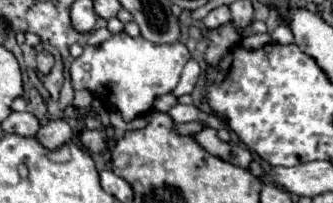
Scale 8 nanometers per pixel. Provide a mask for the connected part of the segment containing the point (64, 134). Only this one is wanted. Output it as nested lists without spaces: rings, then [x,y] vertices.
[[[51,120],[39,128],[39,134],[35,134],[35,138],[47,150],[55,150],[73,140],[73,130],[65,120]]]

